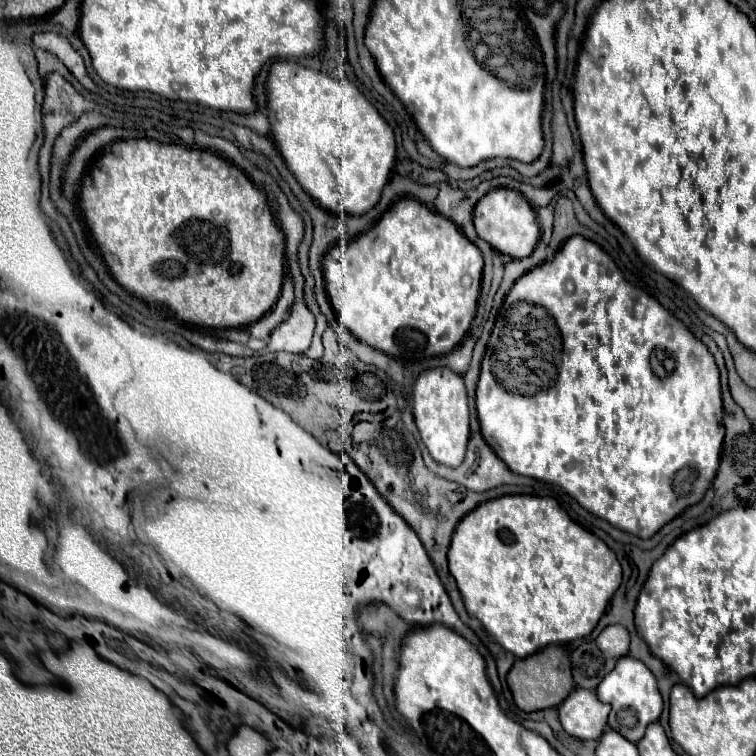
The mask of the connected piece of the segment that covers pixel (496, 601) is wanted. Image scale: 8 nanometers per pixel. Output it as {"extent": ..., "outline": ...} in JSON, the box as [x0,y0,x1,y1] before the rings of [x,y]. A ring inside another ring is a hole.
{"extent":[449,496,621,658],"outline":[[[501,496],[501,498],[495,498],[495,500],[489,500],[481,506],[477,506],[473,512],[469,512],[459,524],[457,524],[457,530],[453,534],[453,540],[451,540],[451,548],[449,548],[449,570],[459,586],[459,592],[465,600],[465,606],[467,606],[467,612],[471,616],[475,616],[483,626],[485,630],[505,648],[509,650],[511,654],[515,654],[517,658],[525,658],[525,656],[531,656],[539,650],[543,650],[545,646],[549,644],[565,644],[565,642],[573,642],[573,640],[579,640],[579,638],[585,638],[593,632],[593,628],[597,626],[599,618],[603,616],[611,596],[615,594],[615,590],[619,588],[621,584],[621,564],[615,556],[615,552],[597,536],[593,536],[591,532],[587,532],[585,528],[581,528],[579,524],[575,524],[567,512],[559,506],[559,502],[555,498],[539,498],[539,496]]]}

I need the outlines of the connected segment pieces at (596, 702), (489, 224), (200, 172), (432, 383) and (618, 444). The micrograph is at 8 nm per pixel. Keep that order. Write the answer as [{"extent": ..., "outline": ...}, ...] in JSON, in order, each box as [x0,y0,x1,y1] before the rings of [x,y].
[{"extent":[559,688,611,740],"outline":[[[575,688],[559,706],[559,720],[567,734],[581,740],[599,740],[611,708],[593,690]]]},{"extent":[473,188,539,258],"outline":[[[497,188],[487,192],[477,202],[473,216],[475,216],[475,230],[479,238],[489,242],[497,252],[507,254],[511,258],[527,258],[539,242],[539,224],[535,210],[527,202],[527,198],[517,190]]]},{"extent":[81,138,285,328],"outline":[[[129,138],[129,140],[117,140],[109,146],[109,150],[99,158],[95,168],[91,170],[91,176],[81,184],[81,208],[85,214],[85,222],[89,230],[93,232],[93,238],[99,244],[99,250],[115,276],[115,280],[137,298],[145,300],[147,304],[165,304],[169,306],[175,316],[183,322],[209,326],[209,328],[239,328],[257,322],[261,316],[265,316],[273,304],[277,302],[281,294],[283,284],[283,260],[285,260],[285,236],[281,228],[277,226],[271,206],[267,202],[267,196],[263,190],[259,190],[247,176],[241,172],[235,164],[227,162],[225,158],[201,150],[201,148],[183,148],[179,144],[161,144],[157,140],[149,138]]]},{"extent":[413,368,469,466],"outline":[[[433,368],[421,372],[413,388],[413,416],[433,460],[445,466],[459,466],[465,460],[469,442],[469,408],[463,378],[449,368]]]},{"extent":[477,236,725,538],"outline":[[[583,236],[569,238],[553,260],[539,264],[537,268],[521,276],[505,298],[481,364],[481,376],[477,384],[477,414],[481,414],[479,422],[485,442],[493,448],[493,452],[497,452],[497,456],[509,466],[509,470],[521,476],[561,486],[585,510],[607,520],[611,526],[639,538],[651,538],[659,528],[679,516],[685,508],[701,502],[719,470],[719,454],[725,434],[719,368],[713,354],[699,338],[695,338],[693,332],[685,328],[679,318],[675,318],[667,308],[663,308],[653,296],[629,284],[617,264],[611,260],[611,256]]]}]

